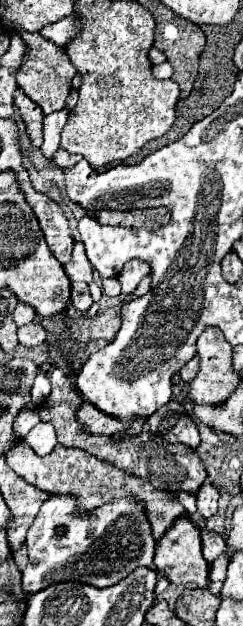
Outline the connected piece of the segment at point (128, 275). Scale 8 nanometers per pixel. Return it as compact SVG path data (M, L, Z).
M128 261L128 265L124 265L122 273L118 275L118 281L122 285L122 293L132 293L136 289L136 285L140 283L142 277L150 275L150 269L148 269L148 263L144 261Z

